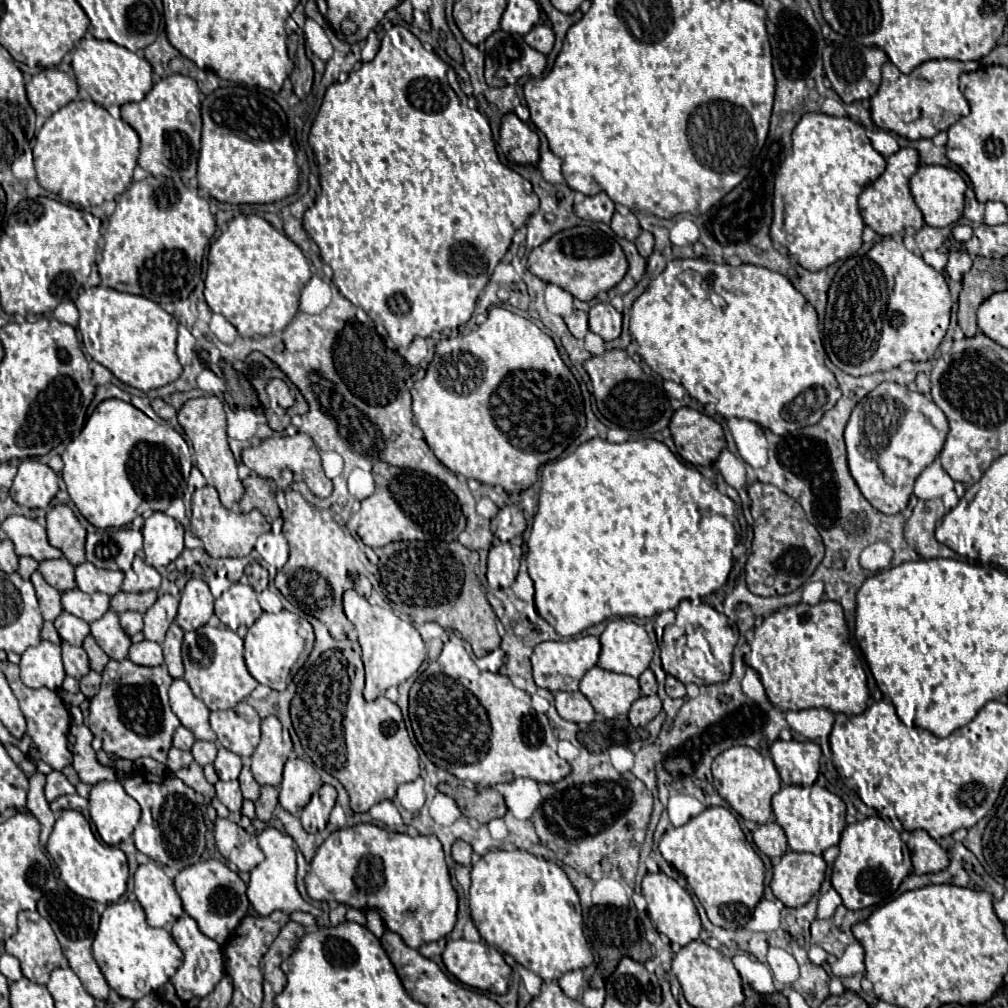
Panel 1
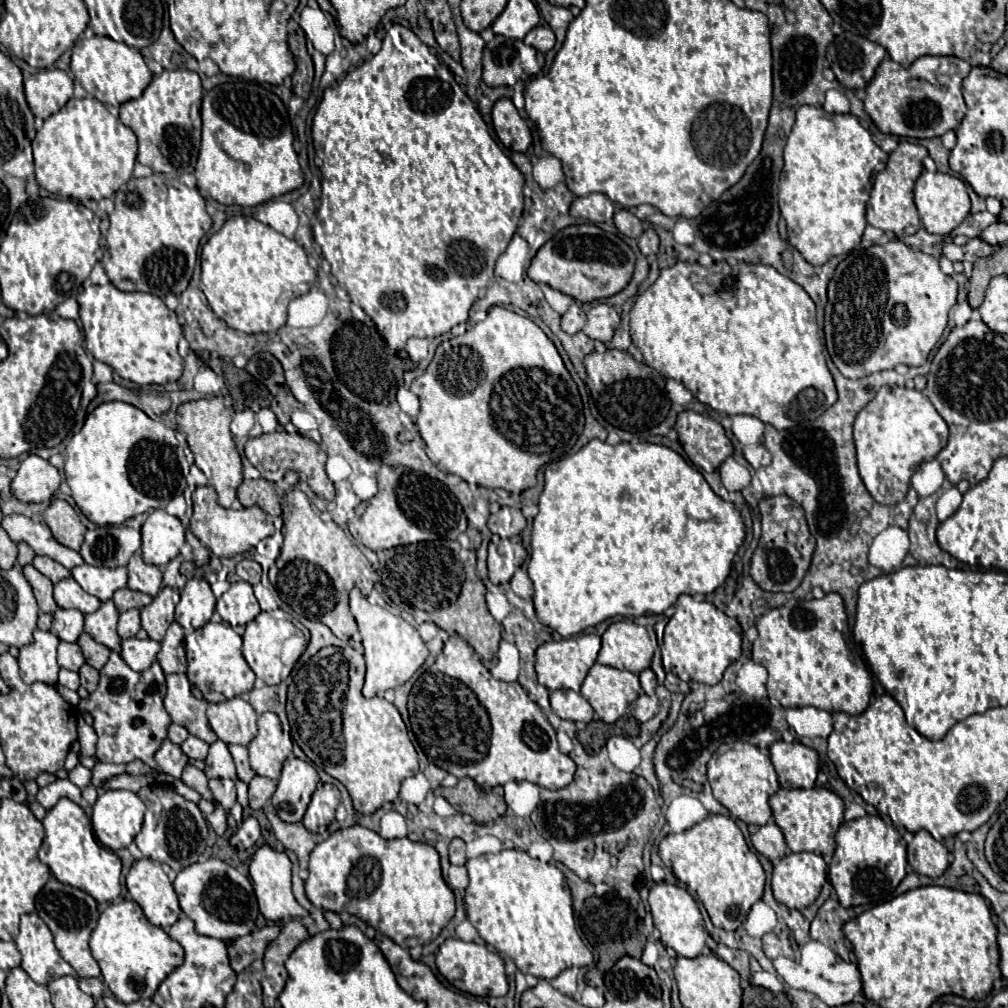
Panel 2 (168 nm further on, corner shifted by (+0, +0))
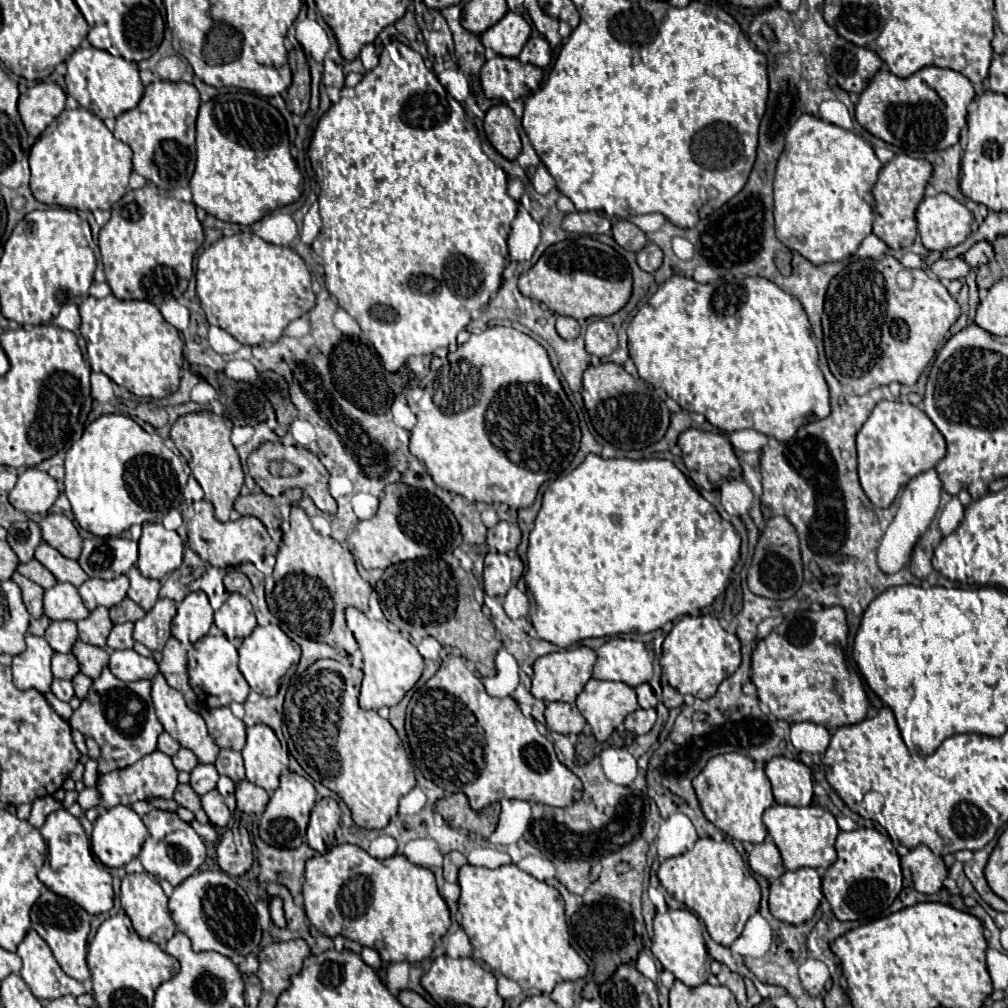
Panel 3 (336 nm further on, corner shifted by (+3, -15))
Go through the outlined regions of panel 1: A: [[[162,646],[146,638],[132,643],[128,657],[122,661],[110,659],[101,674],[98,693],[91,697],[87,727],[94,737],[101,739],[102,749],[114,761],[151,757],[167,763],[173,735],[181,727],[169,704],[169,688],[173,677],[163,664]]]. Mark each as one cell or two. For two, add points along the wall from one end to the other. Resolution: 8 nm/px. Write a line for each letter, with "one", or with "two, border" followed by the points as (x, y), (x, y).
A: two, border (127, 658), (143, 666), (162, 664)

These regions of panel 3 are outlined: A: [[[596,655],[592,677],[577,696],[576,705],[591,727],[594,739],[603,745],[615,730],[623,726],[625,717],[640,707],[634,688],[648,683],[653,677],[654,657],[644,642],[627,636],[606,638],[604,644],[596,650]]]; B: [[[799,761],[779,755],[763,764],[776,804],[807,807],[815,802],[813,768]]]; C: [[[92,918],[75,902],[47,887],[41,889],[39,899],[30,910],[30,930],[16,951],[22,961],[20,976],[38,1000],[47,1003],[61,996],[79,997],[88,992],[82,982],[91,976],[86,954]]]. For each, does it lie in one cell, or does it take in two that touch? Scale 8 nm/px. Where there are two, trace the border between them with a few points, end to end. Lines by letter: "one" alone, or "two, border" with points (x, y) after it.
A: two, border (592, 677), (601, 680), (622, 681), (633, 689)
B: one
C: two, border (30, 929), (46, 943), (58, 965), (66, 973), (81, 982)

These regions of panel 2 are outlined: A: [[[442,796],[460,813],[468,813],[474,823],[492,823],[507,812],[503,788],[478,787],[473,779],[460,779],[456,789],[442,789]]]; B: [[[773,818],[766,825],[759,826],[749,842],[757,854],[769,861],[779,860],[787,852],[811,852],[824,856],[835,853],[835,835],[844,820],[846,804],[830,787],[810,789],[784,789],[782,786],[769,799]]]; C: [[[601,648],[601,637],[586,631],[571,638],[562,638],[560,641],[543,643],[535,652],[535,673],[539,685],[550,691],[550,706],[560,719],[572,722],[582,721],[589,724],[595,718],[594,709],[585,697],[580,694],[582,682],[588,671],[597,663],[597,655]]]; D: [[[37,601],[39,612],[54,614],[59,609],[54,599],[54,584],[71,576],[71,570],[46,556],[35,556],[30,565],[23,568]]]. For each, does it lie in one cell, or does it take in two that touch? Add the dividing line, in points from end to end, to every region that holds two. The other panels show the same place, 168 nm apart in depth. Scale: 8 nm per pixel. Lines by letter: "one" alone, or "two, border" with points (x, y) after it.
A: one
B: two, border (773, 817), (781, 830), (789, 851)
C: two, border (550, 692), (560, 688), (569, 688), (579, 692)
D: two, border (30, 564), (37, 568), (53, 584)

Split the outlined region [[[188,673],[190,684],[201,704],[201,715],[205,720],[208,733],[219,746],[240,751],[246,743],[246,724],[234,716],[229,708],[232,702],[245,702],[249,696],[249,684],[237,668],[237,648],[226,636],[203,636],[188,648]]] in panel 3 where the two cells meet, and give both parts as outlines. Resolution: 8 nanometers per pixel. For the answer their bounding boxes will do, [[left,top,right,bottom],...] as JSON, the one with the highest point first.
[[188,636,249,708],[201,706,246,751]]

